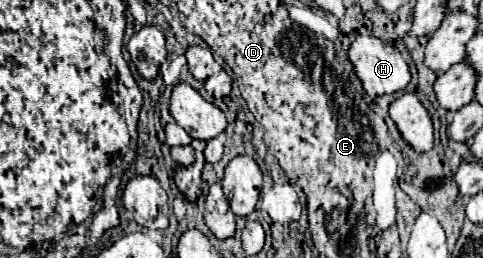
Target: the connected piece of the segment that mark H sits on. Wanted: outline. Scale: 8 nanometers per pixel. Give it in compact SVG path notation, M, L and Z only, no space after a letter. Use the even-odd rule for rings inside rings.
M360 36L360 38L356 38L356 40L350 44L348 56L350 56L350 62L352 62L354 68L356 68L358 78L362 80L364 90L366 90L370 96L394 94L394 92L398 92L398 90L404 90L404 88L410 84L410 80L412 80L410 66L408 66L408 62L402 58L400 50L398 50L396 46L392 46L390 42L378 40L378 38L374 38L374 36Z

